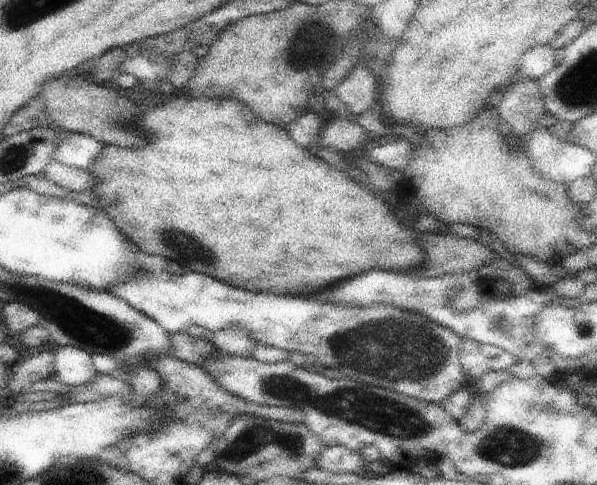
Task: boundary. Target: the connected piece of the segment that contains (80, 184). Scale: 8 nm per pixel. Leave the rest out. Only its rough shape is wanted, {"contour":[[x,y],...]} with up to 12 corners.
{"contour":[[52,159],[44,177],[71,191],[89,191],[89,171]]}

